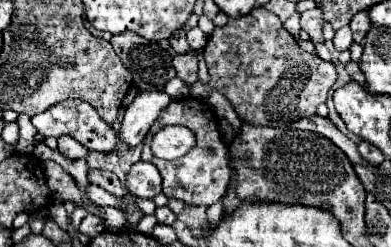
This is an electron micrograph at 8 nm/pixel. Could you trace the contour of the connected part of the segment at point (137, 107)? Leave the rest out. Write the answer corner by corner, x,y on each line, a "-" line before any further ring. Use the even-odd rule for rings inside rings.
152,90
152,92
138,92
134,102
126,108
124,122
120,126
122,140
134,148
140,144
150,130
150,126
160,118
162,110
172,102
172,98
164,90

